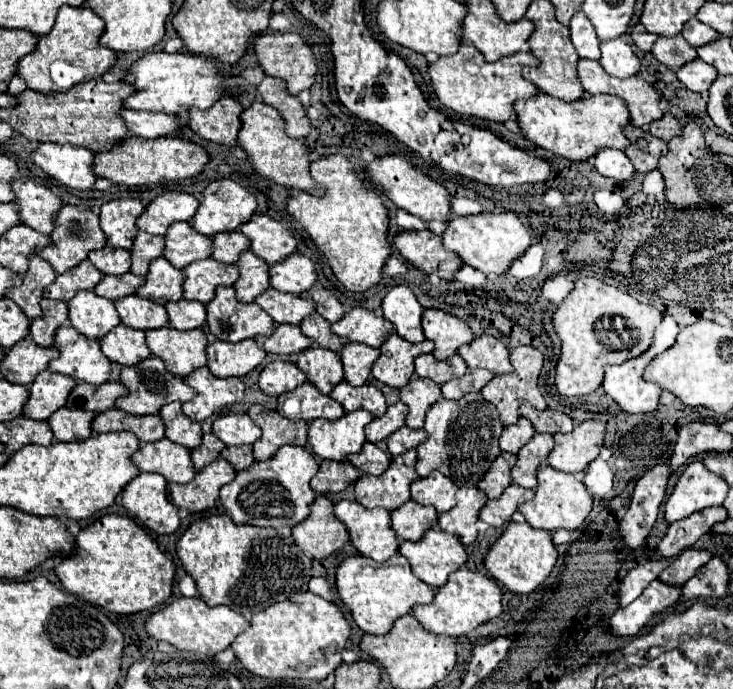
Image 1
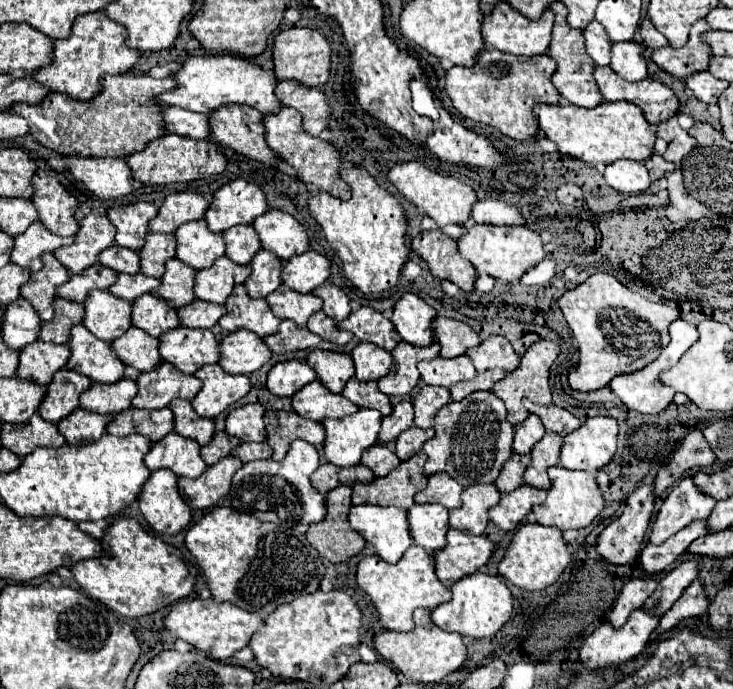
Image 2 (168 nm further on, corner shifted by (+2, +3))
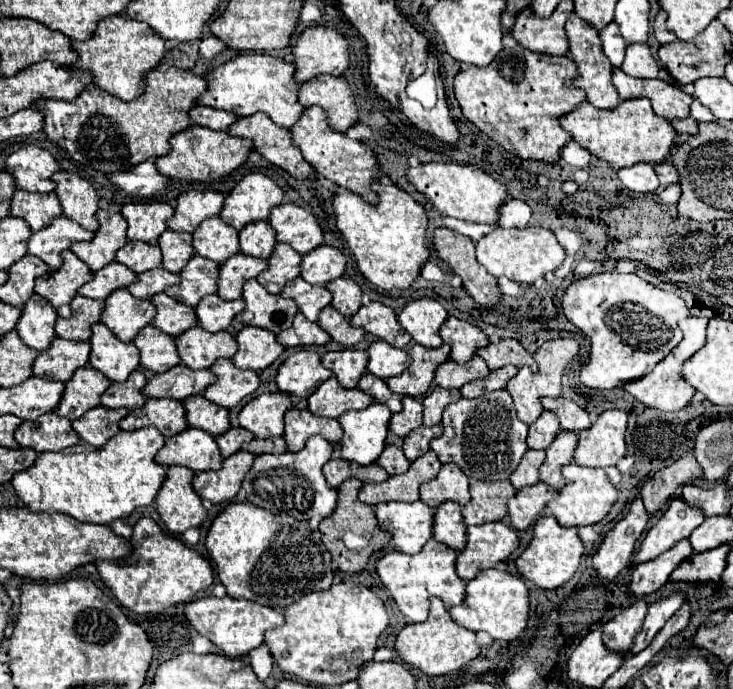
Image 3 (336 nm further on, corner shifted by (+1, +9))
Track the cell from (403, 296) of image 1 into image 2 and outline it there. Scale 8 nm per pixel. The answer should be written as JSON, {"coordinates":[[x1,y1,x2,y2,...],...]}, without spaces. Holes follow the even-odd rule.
{"coordinates":[[405,292,393,306,391,322,405,342,413,346,429,346,433,342,431,320,435,314,435,308,425,304,419,296]]}

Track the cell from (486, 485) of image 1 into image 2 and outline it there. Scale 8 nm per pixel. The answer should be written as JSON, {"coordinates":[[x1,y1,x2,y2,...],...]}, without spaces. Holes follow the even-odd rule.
{"coordinates":[[513,454,505,468,501,468,501,476,495,480,495,486,501,494,511,492,513,488,519,488,523,484,523,470,529,464,529,456,527,454]]}

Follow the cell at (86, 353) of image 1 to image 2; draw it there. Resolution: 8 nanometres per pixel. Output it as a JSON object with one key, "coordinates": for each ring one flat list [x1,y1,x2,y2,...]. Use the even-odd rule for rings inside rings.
{"coordinates":[[83,324,71,328,71,358,65,364,67,370,75,370,99,384,111,384,121,380,125,364,111,352,109,344,95,338]]}

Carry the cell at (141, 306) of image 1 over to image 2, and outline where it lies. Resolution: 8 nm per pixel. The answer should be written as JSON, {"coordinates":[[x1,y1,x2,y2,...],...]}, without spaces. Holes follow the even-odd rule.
{"coordinates":[[145,294,131,304,131,324,141,330,147,330,147,334,157,338,161,332,177,328,179,320,177,310,171,308,163,298]]}

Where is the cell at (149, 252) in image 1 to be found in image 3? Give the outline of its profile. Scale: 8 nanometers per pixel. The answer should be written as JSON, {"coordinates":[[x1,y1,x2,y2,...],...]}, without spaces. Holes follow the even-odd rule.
{"coordinates":[[166,230,160,236,158,242,160,250,162,250,162,268,180,274,182,268,186,266,186,262,194,256,194,246,192,246,192,234,186,232,172,232]]}

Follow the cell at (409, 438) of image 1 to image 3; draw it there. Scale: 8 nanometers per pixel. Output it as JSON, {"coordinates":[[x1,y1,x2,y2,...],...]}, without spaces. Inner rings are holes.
{"coordinates":[[442,424,436,426,420,426,416,430,412,430,406,438,404,438,404,454,410,462,414,462,416,458,420,458,422,454,426,454,430,450,430,440,438,438,442,434]]}

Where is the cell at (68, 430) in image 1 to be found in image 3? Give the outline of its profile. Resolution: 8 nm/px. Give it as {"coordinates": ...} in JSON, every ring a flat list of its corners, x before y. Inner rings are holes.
{"coordinates":[[98,406,88,410,82,418,74,420,72,426,82,438,82,442,102,448,110,436,120,432,118,422,126,418,126,414,130,414,130,410,110,410,110,408]]}

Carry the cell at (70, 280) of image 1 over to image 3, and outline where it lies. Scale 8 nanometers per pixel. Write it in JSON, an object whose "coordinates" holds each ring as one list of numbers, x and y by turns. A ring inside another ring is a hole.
{"coordinates":[[112,262,110,266,94,272,94,278,90,282,86,282,78,294,86,296,86,298,94,298,94,300,106,300,108,294,112,294,118,288,128,288,130,284,134,284,136,274,122,266,120,262]]}

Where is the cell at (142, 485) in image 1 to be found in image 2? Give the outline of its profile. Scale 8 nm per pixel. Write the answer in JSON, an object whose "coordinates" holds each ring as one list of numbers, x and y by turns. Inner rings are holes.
{"coordinates":[[171,470,151,472,137,502,149,526,159,534,177,534,191,522,191,510,181,498,177,476]]}

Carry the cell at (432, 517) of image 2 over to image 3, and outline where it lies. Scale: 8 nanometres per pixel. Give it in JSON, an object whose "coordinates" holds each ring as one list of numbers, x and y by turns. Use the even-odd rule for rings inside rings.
{"coordinates":[[446,502,438,506,434,516,434,538,444,542,454,550,464,550,466,546,466,522,462,518,462,506]]}

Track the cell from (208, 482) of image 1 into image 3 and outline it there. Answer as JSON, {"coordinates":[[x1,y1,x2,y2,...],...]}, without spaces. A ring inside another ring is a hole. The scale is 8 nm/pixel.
{"coordinates":[[240,450,228,458,216,472,200,472,194,478,194,488,202,500,210,500,212,504,232,502,242,486,242,478,246,470,250,470,254,462,254,454]]}

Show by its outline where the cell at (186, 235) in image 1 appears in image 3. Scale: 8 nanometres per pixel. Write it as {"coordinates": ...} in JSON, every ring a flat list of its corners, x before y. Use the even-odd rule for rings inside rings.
{"coordinates":[[208,218,194,232,196,254,210,258,218,264,240,252,238,230,222,222,220,218]]}

